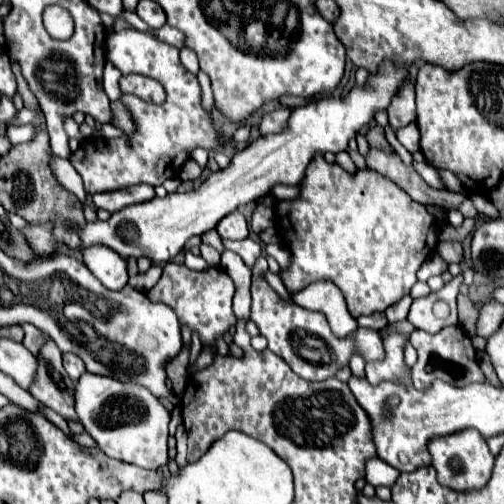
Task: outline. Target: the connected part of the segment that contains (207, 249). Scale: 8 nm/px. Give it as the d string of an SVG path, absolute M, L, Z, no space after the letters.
M207 244L200 245L201 256L207 262L209 267L216 267L220 265L221 254L213 247Z

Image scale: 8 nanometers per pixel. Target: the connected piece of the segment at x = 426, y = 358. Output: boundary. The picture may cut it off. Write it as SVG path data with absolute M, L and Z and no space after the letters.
M445 327L439 333L423 333L423 331L413 331L409 341L417 349L417 363L413 365L413 385L415 389L429 389L431 381L441 379L449 385L463 387L469 383L483 383L485 375L477 363L475 357L475 347L469 339L469 335L461 327Z

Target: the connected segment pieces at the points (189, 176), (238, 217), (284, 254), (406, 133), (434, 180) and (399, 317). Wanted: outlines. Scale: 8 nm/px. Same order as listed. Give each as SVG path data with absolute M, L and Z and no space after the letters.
M187 161L181 169L181 181L195 181L201 175L201 167L195 161Z
M233 211L227 217L223 217L215 229L219 231L219 235L223 239L229 239L229 237L247 237L249 235L247 219L239 211Z
M282 243L266 245L265 250L268 256L272 256L279 263L281 269L288 268L290 252Z
M409 123L407 127L399 129L397 131L397 139L409 149L409 151L415 151L419 149L419 129L415 123Z
M413 161L413 167L429 186L436 189L443 189L441 187L440 176L435 167L429 165L427 162L416 161Z
M408 294L405 295L400 301L398 301L394 305L388 307L385 311L388 323L394 323L405 320L412 302L413 299Z

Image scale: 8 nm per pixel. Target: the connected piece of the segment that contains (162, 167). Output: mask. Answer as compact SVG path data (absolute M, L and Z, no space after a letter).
M123 29L109 35L107 59L121 73L141 73L157 79L167 88L167 103L153 105L145 103L135 95L123 93L119 101L127 107L135 131L117 139L89 137L81 141L79 149L71 153L69 161L83 177L85 191L89 195L119 191L139 183L157 187L165 179L179 175L181 165L189 159L193 149L201 147L205 151L215 151L223 145L221 129L215 125L213 115L201 103L201 85L197 77L183 67L177 47L161 43L149 33L141 33L137 29Z

